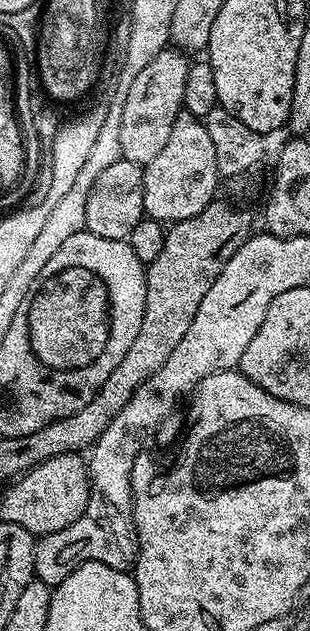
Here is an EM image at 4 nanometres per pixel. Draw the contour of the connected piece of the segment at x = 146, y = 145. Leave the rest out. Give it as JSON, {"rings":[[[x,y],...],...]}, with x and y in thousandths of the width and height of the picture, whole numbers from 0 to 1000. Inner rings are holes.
{"rings":[[[574,76],[523,79],[429,127],[416,139],[416,152],[403,152],[403,177],[390,177],[390,246],[445,263],[477,263],[532,235],[545,222],[545,209],[558,209],[558,197],[577,189],[590,174],[597,152],[597,120],[610,92]]]}

